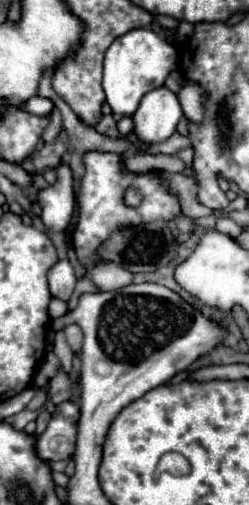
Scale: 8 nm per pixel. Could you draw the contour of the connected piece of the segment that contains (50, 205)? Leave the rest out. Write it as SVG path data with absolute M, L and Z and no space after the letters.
M64 164L56 168L56 182L42 190L38 204L42 206L42 222L48 230L66 230L74 210L74 192L72 192L72 170Z

